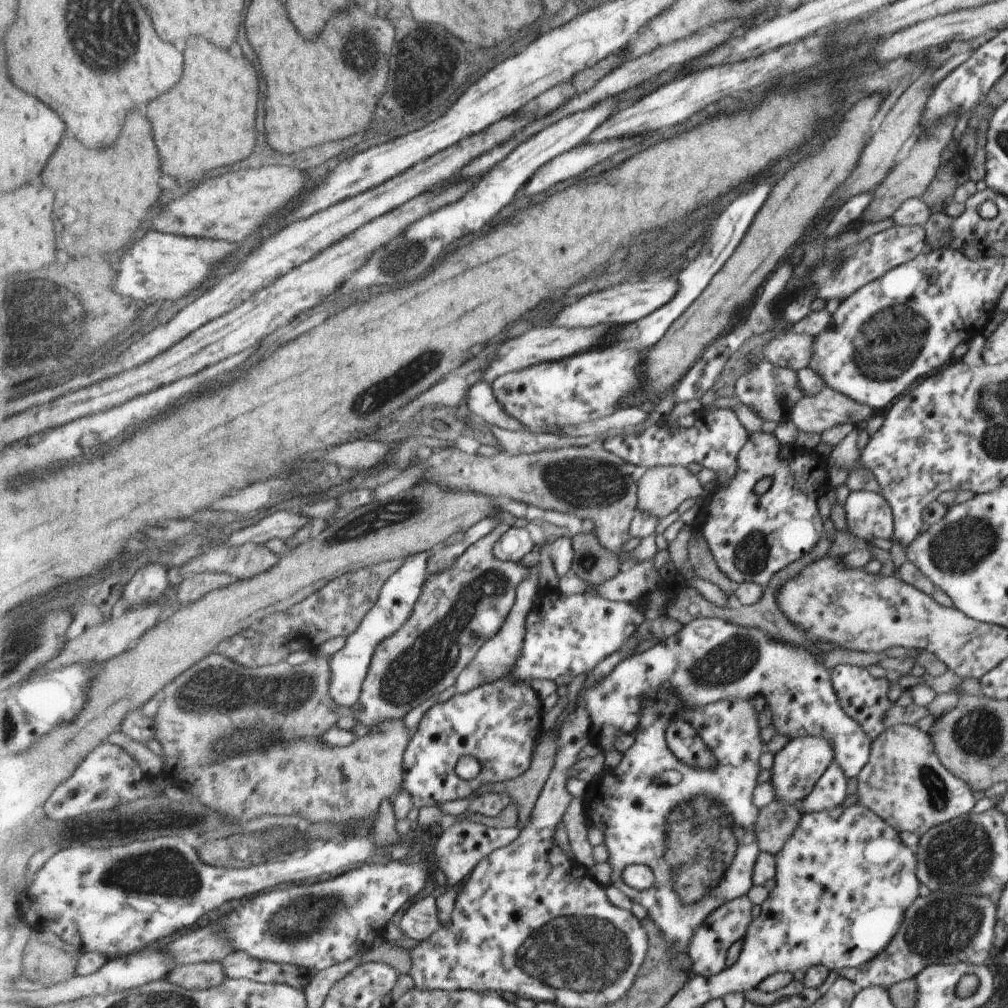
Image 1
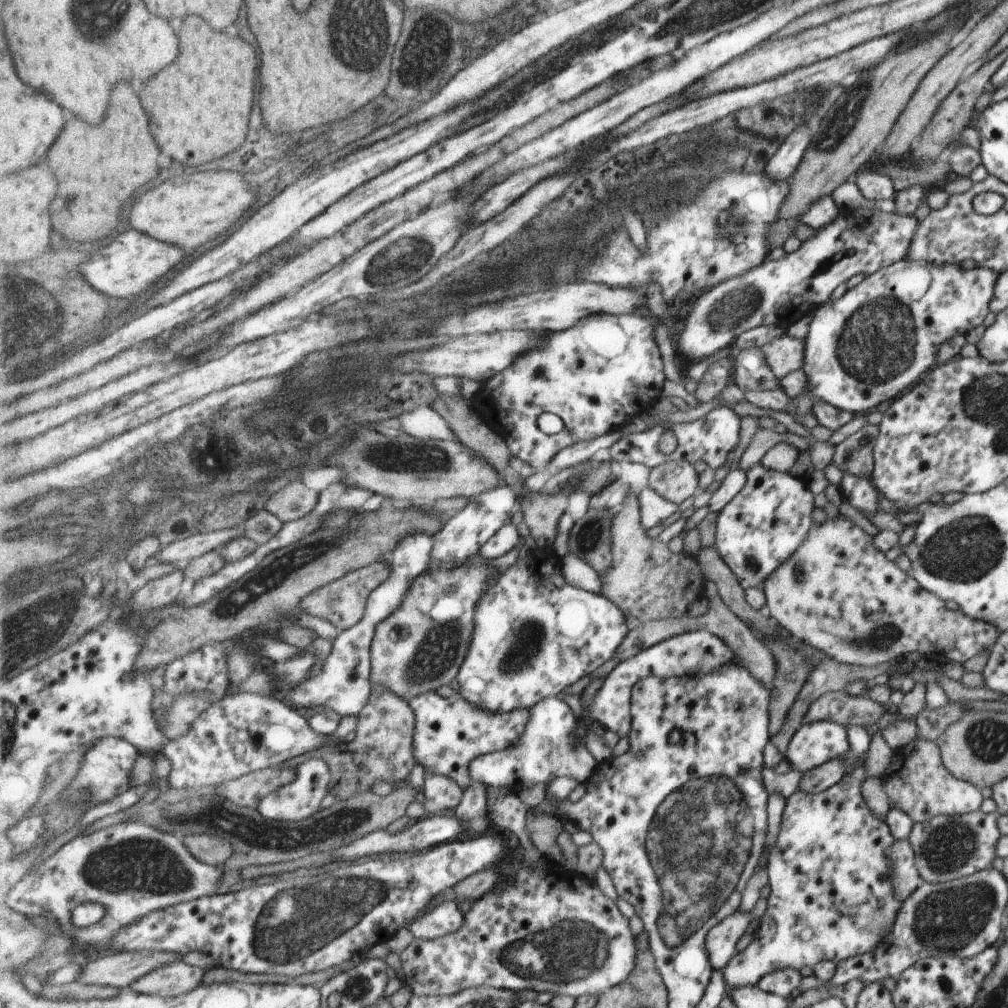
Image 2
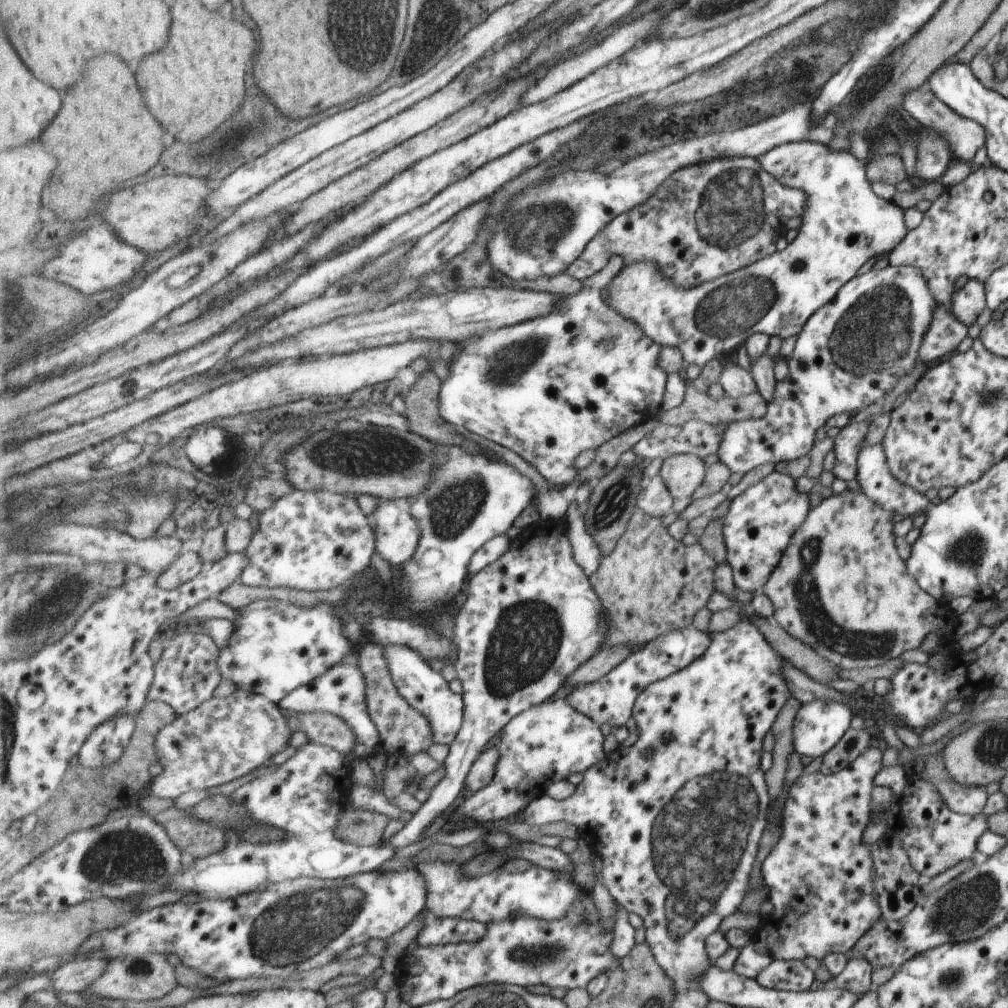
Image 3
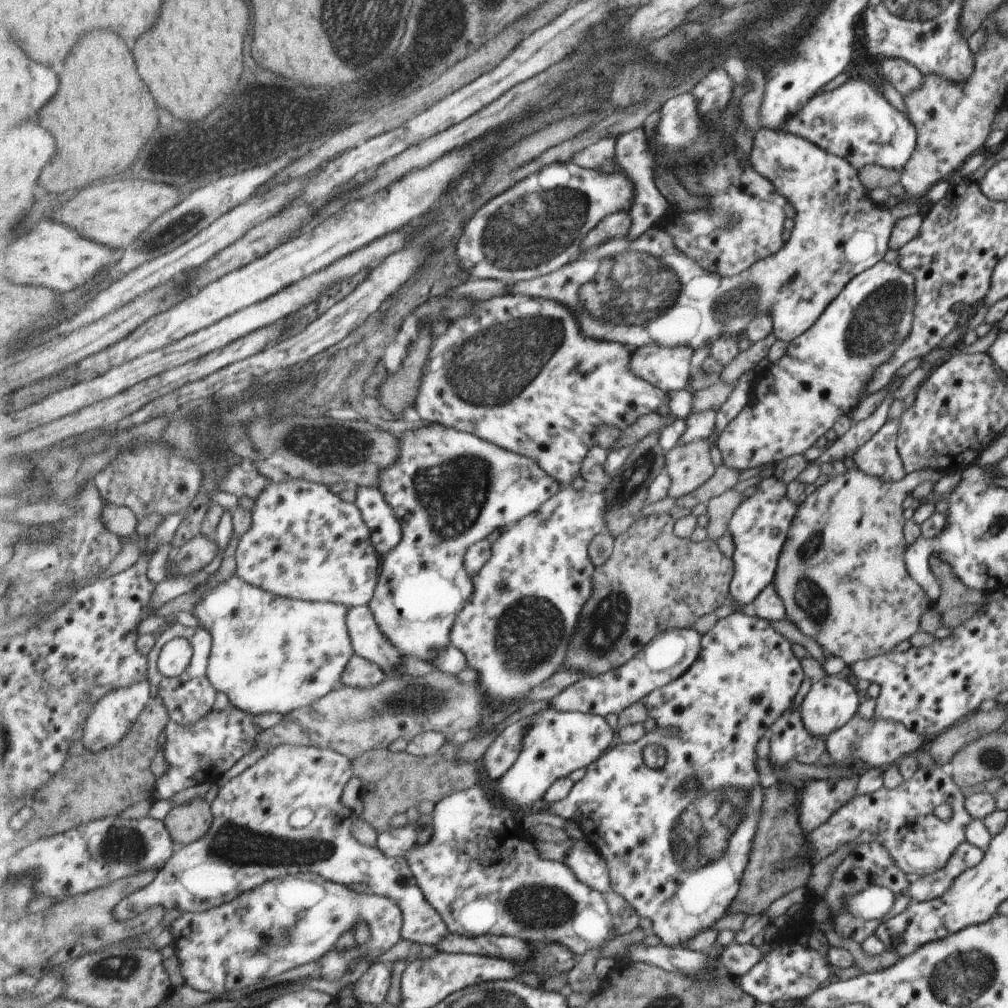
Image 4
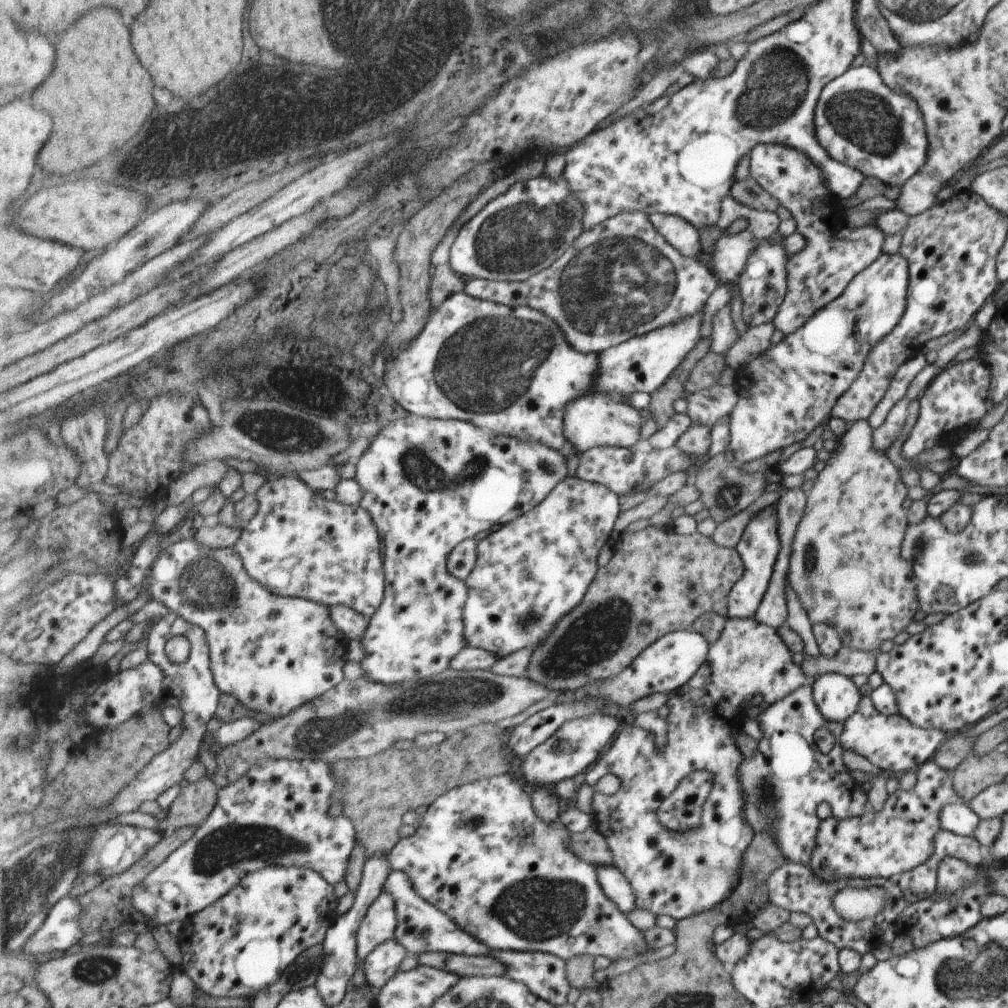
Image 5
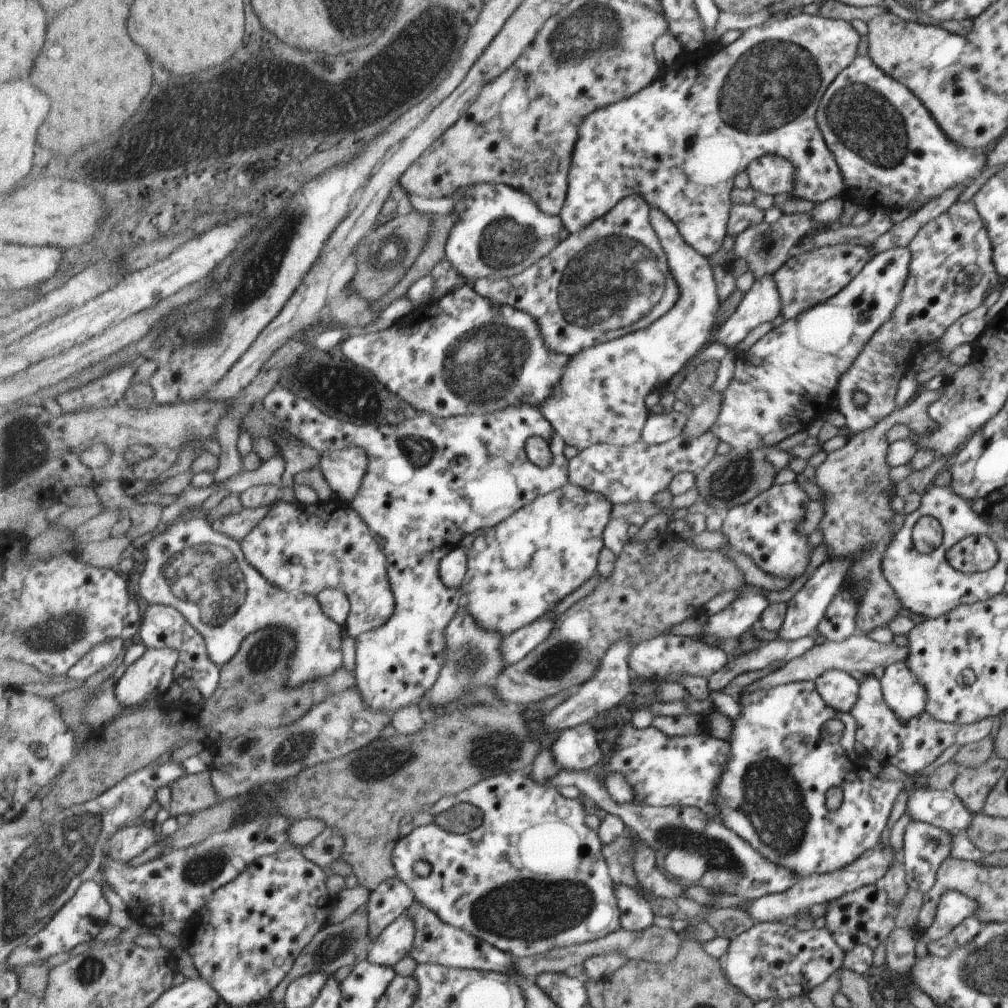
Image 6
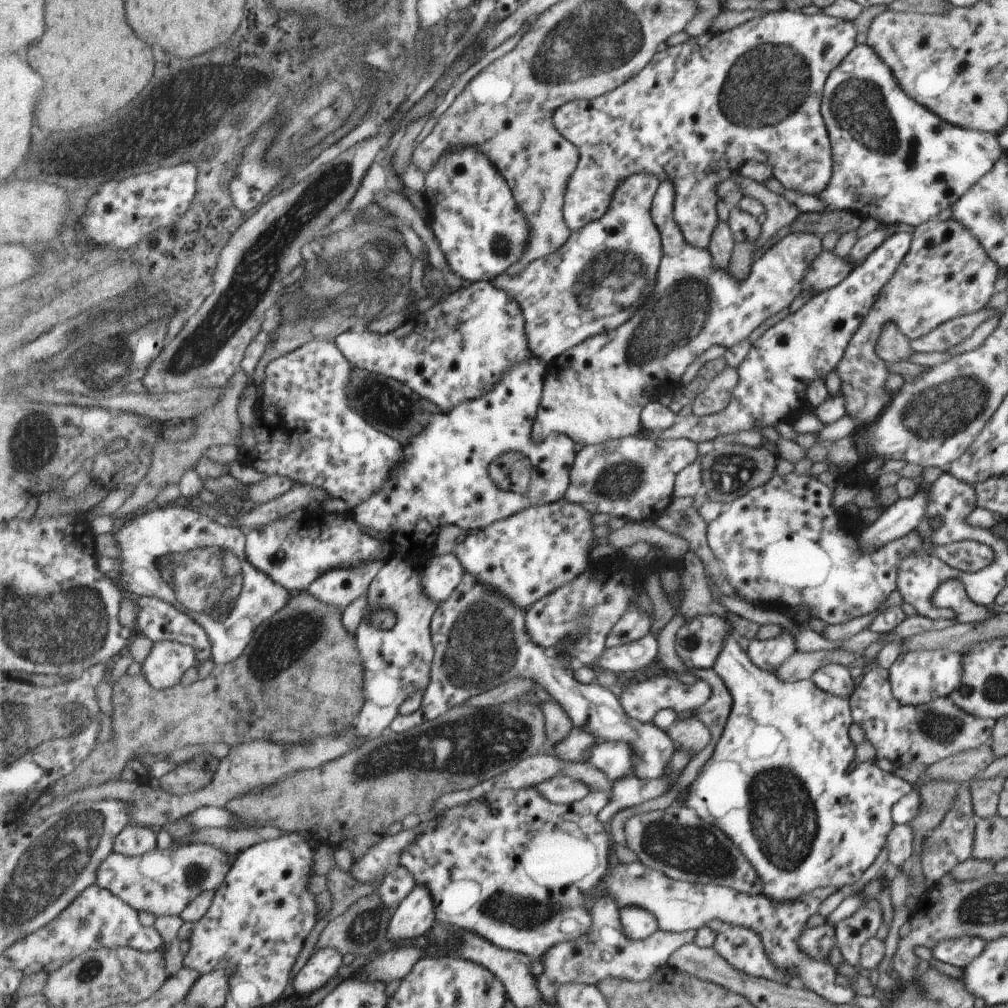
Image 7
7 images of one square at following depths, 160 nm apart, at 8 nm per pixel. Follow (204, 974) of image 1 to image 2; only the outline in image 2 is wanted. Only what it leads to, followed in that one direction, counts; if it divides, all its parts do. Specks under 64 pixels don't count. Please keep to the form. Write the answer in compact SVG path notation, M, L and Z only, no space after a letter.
M177 961L146 974L131 986L142 993L178 997L201 987L203 974L203 968Z

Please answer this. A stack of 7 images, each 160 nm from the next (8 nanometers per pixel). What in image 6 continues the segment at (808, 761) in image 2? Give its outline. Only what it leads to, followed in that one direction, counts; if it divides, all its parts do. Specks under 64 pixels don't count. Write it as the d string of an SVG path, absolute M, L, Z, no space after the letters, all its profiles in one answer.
M829 669L815 680L817 694L827 706L840 713L847 713L857 700L858 684L846 672Z

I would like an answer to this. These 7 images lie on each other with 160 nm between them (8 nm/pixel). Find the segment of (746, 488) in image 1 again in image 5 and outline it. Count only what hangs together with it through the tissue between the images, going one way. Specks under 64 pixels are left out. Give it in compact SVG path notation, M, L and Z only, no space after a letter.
M769 505L757 511L745 525L743 534L735 548L743 562L743 574L732 586L726 599L725 618L751 618L771 584L772 570L780 552L779 519L776 517L775 506Z

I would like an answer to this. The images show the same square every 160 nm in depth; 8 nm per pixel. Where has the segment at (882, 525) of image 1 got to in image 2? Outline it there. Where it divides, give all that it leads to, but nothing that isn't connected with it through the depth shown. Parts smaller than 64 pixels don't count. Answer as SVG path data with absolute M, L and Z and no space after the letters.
M842 473L841 481L837 487L841 498L856 508L858 512L882 512L878 505L878 492L872 486L870 479L862 479Z

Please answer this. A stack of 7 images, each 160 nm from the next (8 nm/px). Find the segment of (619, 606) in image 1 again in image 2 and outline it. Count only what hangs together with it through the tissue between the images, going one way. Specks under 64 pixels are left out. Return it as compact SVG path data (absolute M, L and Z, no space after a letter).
M536 549L533 556L524 564L513 564L510 568L501 570L492 588L484 594L484 597L481 597L475 613L476 629L474 630L470 653L456 678L459 684L459 692L469 702L472 702L474 705L479 705L482 709L489 709L491 713L504 713L520 708L533 708L540 700L561 694L565 688L573 686L581 678L593 674L599 666L603 666L607 660L611 660L611 658L616 656L616 652L619 650L621 643L630 631L628 619L624 611L605 595L583 590L580 586L575 586L570 583L569 580L564 578L561 566L561 560L555 552Z

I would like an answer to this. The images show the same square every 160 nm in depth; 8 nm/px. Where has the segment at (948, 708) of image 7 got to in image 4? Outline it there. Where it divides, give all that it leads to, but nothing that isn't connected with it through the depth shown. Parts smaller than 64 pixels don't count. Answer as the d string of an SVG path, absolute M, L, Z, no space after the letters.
M854 714L841 728L834 730L824 740L824 750L830 756L833 766L859 763L866 768L871 766L884 769L897 764L904 755L926 748L928 739L918 735L913 729L891 719L862 719Z

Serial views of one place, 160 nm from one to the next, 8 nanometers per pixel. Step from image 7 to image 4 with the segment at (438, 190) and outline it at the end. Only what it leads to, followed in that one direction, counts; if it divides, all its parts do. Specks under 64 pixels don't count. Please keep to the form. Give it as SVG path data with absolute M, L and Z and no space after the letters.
M551 162L492 198L471 215L457 243L457 262L463 264L463 270L471 272L475 279L518 283L548 275L579 258L580 246L588 232L601 224L604 218L631 210L633 200L635 188L627 171L605 174L599 169L583 168L574 162Z

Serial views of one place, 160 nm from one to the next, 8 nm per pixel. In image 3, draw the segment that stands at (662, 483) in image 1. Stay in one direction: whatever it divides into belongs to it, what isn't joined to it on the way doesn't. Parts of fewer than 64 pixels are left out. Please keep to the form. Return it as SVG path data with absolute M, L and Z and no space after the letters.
M683 453L662 460L658 471L672 500L687 498L701 484L705 466L698 456Z

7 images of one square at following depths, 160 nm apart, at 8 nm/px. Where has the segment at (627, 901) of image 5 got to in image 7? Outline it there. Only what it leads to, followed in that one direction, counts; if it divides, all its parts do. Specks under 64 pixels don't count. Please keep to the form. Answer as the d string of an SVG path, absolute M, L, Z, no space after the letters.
M639 905L624 906L621 909L624 933L629 938L645 940L657 929L657 915Z

